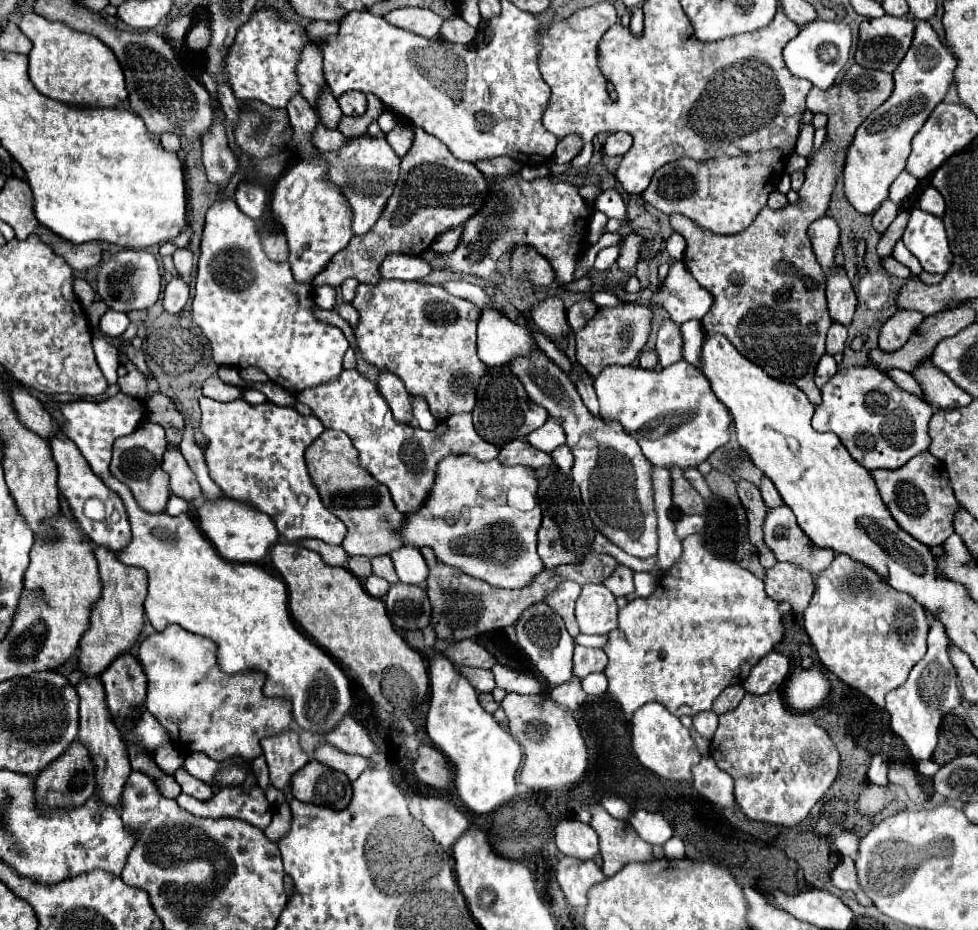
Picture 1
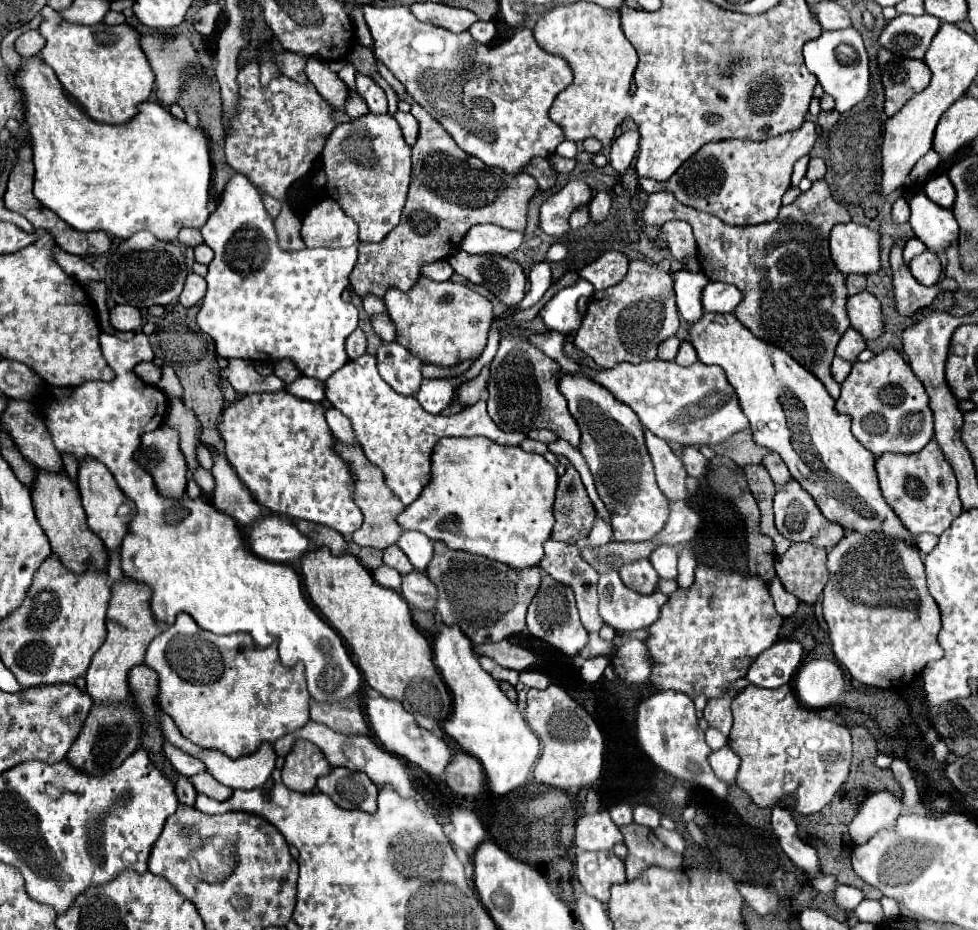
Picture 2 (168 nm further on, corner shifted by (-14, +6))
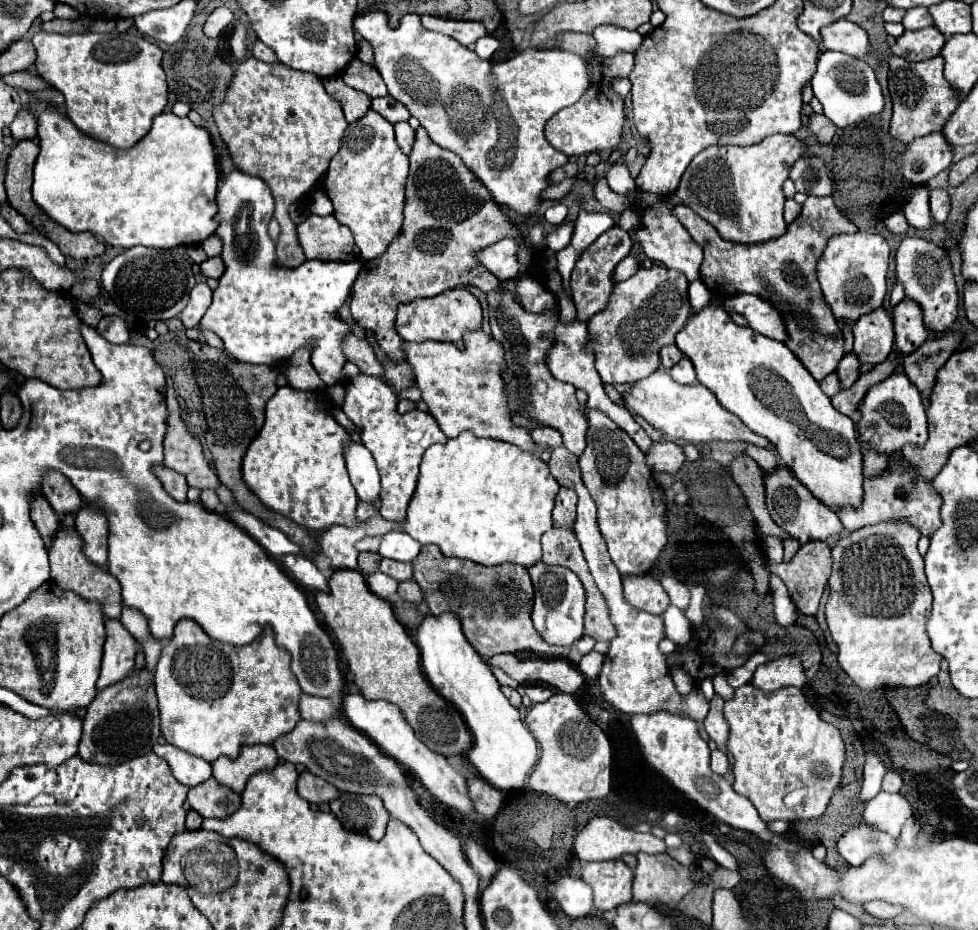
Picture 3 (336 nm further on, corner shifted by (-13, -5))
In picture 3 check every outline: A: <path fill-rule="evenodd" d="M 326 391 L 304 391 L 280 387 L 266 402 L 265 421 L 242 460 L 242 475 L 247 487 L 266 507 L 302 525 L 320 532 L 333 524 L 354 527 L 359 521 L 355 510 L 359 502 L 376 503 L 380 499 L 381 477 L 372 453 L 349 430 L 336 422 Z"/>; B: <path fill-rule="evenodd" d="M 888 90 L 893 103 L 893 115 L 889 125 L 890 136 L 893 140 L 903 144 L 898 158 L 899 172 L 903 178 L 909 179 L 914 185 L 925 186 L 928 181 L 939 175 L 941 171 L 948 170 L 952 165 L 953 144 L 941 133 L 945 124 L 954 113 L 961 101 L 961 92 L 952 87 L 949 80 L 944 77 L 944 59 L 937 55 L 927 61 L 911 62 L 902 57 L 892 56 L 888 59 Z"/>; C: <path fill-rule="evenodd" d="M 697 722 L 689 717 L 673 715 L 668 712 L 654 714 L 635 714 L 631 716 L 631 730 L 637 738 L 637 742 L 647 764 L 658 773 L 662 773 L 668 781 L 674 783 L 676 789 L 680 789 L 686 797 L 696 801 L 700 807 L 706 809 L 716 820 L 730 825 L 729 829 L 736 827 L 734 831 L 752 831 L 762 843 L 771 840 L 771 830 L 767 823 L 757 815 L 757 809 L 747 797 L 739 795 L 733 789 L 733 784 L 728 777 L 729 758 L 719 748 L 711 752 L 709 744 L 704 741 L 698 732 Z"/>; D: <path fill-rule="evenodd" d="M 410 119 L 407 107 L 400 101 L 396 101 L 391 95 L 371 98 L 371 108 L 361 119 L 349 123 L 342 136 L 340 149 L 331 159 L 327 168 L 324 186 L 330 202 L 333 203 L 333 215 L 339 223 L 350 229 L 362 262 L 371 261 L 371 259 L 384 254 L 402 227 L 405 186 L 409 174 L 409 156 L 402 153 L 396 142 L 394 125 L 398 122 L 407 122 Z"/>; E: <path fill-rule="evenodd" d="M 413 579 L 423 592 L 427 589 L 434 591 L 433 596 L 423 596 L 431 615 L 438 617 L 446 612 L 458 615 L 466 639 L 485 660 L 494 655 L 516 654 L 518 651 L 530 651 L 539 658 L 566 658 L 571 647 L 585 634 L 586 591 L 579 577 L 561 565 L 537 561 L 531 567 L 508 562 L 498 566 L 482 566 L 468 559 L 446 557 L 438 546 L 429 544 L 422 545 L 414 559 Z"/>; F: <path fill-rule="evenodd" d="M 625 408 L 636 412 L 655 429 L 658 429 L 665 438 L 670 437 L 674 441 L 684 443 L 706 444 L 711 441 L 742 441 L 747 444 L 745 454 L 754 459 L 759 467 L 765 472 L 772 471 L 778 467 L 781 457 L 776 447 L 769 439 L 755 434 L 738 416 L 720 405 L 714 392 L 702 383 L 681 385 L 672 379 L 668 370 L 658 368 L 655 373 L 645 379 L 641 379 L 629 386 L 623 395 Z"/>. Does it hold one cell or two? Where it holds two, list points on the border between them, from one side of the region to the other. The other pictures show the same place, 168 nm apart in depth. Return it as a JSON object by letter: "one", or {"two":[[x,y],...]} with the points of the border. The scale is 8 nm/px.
{"A":{"two":[[355,438],[345,448],[344,462],[349,481],[359,501]]},"B":{"two":[[940,132],[930,132],[917,136],[903,144]]},"C":{"two":[[711,752],[710,767],[715,772],[727,777]]},"D":{"two":[[371,108],[376,110],[393,126]]},"E":{"two":[[527,567],[526,570],[534,592],[530,612],[534,629],[548,643],[570,647]]},"F":{"two":[[747,444],[752,442],[756,445],[765,446],[779,460]]}}

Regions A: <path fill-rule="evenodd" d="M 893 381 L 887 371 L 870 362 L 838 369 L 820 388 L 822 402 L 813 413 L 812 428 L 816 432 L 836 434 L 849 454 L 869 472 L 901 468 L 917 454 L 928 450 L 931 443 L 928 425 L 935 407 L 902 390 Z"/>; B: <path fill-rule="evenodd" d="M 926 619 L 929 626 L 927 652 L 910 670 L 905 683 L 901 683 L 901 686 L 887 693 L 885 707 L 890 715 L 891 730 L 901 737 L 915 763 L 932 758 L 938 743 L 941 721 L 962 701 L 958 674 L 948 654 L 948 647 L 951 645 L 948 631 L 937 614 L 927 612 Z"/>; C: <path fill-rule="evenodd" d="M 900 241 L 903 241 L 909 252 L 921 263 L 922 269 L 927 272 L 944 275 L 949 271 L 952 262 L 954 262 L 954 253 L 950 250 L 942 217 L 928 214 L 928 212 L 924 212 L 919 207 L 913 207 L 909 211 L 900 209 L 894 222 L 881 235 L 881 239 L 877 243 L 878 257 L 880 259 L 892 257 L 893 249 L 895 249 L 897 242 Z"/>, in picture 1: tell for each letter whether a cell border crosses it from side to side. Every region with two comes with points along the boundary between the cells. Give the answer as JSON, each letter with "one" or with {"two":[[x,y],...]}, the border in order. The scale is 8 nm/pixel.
{"A":"one","B":"one","C":{"two":[[909,210],[908,220],[901,235],[902,240]]}}

